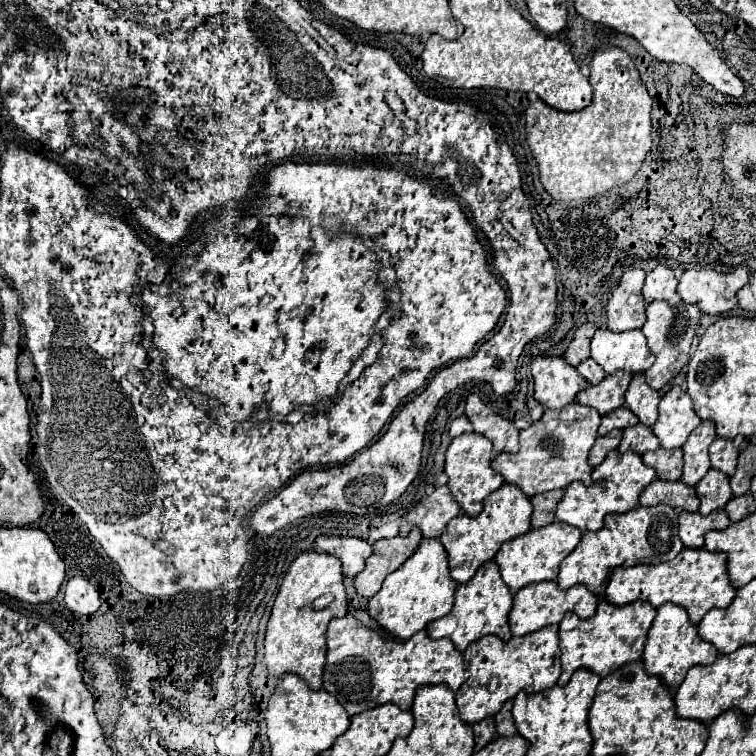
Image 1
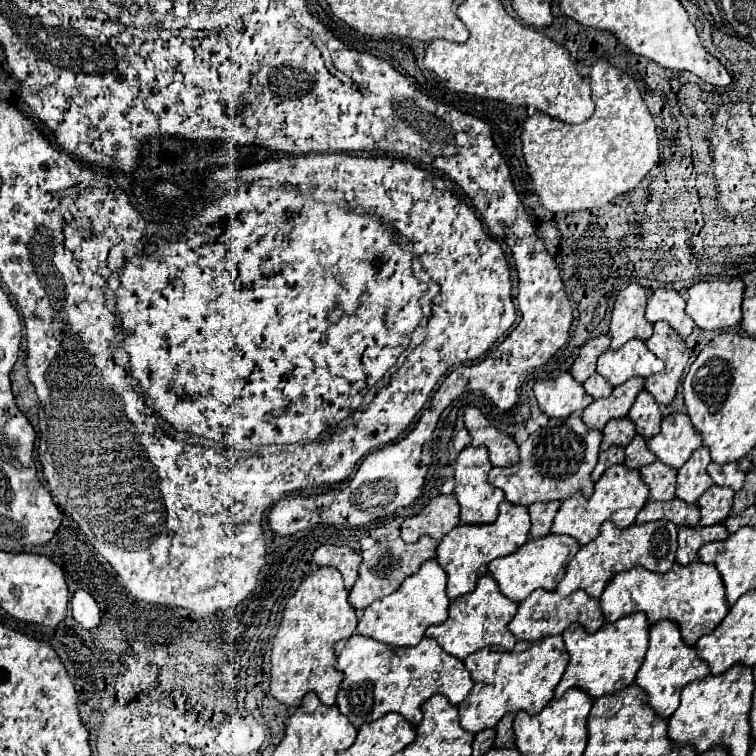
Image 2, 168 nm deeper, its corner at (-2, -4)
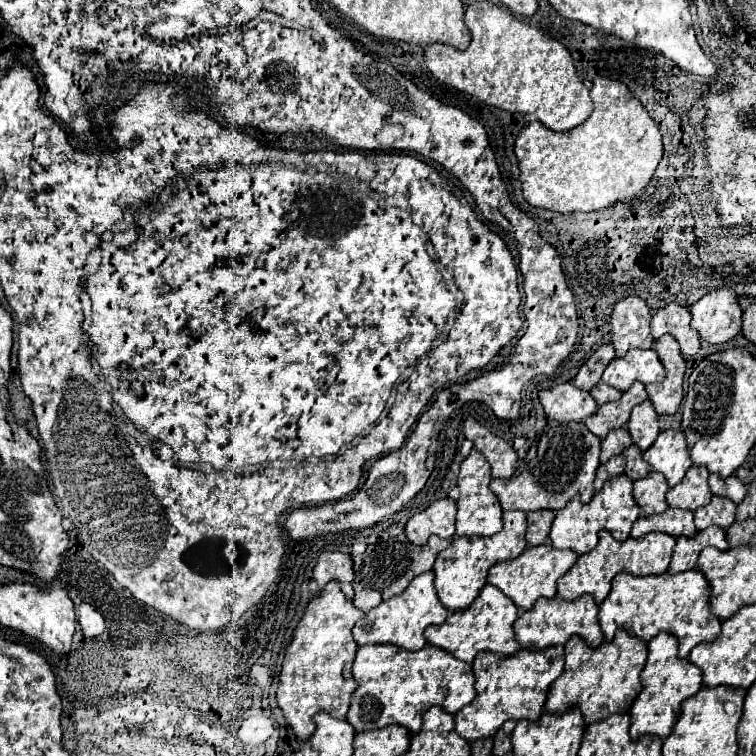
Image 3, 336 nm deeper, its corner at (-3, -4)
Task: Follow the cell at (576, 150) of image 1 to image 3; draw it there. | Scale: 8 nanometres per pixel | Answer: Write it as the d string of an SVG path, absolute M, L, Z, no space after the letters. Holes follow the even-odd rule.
M595 76L593 114L569 132L553 132L541 122L527 124L515 140L523 198L551 212L597 212L615 202L631 202L653 178L663 156L657 124L631 90L617 80Z

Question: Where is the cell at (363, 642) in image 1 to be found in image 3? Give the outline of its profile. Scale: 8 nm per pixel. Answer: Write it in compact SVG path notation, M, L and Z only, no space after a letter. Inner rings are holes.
M393 644L361 646L353 664L353 676L359 688L351 698L347 720L357 732L399 724L411 734L417 734L421 730L423 714L431 706L441 706L449 714L455 714L475 698L471 664L453 658L447 650L431 644L417 652L407 652Z

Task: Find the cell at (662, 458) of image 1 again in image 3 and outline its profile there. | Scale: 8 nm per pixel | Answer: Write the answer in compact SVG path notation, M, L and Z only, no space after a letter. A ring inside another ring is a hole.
M651 472L647 478L635 480L633 486L635 486L633 498L635 498L635 502L639 504L643 516L661 514L661 512L665 512L665 510L669 508L667 502L665 502L665 504L661 502L661 500L665 500L665 494L667 494L667 490L669 490L669 484L667 484L667 480L663 478L663 474Z

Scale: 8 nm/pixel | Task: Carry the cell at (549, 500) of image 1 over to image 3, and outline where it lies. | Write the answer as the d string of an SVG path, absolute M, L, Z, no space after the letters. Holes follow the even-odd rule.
M551 510L529 512L527 514L527 544L531 544L531 546L545 544L549 538L553 518L555 518L555 512L551 512Z

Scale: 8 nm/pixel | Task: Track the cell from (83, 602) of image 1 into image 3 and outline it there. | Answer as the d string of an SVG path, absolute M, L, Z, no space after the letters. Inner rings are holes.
M81 604L77 608L77 622L79 622L85 638L95 638L105 630L103 616L89 604Z

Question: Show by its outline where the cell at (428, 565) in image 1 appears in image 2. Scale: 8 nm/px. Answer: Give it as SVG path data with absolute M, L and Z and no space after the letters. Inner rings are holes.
M430 558L426 564L420 566L420 570L416 574L412 574L408 580L404 580L404 584L390 596L372 602L368 608L364 608L362 620L358 622L358 634L370 636L378 642L390 644L390 646L416 646L422 638L424 638L424 630L432 624L442 624L448 618L448 606L450 606L450 598L446 596L446 572L438 566L436 558Z

